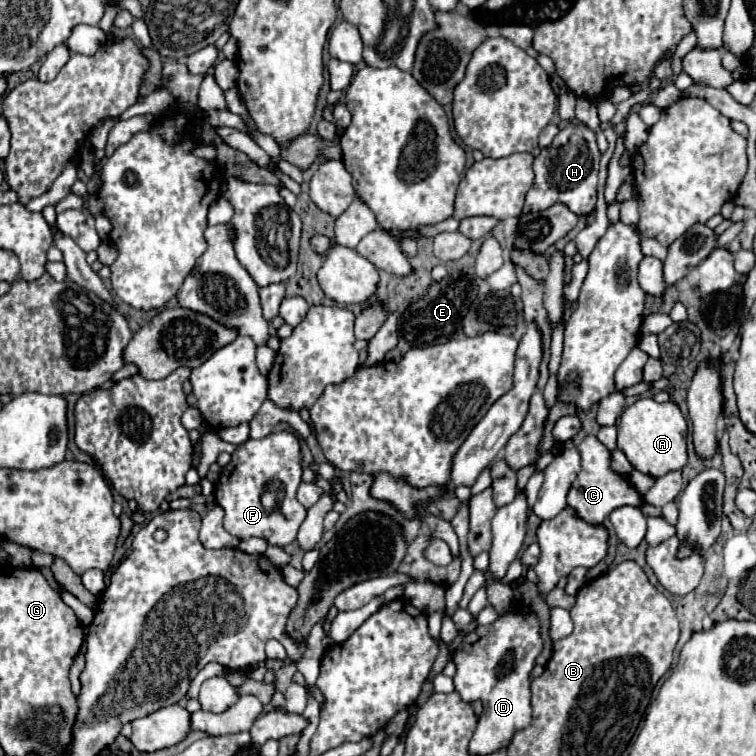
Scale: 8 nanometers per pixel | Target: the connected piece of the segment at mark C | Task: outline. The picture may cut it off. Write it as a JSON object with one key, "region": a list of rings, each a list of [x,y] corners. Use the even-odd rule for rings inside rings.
{"region":[[[585,436],[581,440],[581,444],[577,446],[577,450],[581,456],[581,470],[567,494],[567,506],[575,512],[577,518],[581,518],[587,524],[603,524],[603,520],[615,508],[621,508],[627,504],[641,508],[641,504],[643,504],[641,494],[635,490],[629,476],[621,476],[611,470],[611,454],[595,436]]]}

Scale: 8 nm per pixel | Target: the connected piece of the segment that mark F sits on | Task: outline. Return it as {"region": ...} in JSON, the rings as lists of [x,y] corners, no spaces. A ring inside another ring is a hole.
{"region":[[[273,432],[261,440],[247,440],[231,454],[231,462],[221,470],[215,484],[215,502],[223,508],[225,530],[239,538],[249,540],[253,536],[265,538],[271,546],[289,546],[299,526],[303,524],[307,510],[295,498],[301,484],[301,440],[293,432]],[[271,466],[271,468],[265,468]],[[223,484],[223,496],[221,496]]]}

